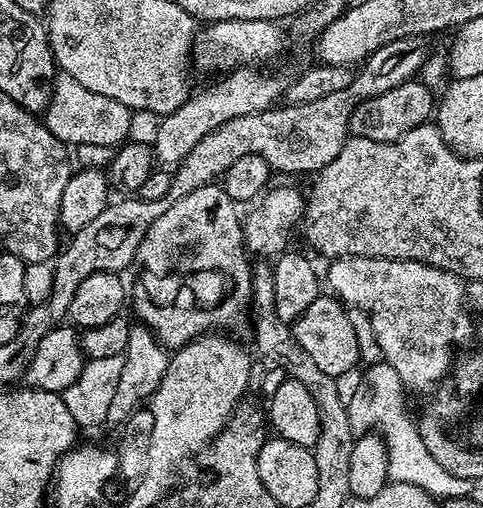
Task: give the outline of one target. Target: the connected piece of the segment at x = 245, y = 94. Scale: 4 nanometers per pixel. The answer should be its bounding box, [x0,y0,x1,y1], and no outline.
[153,67,284,169]

